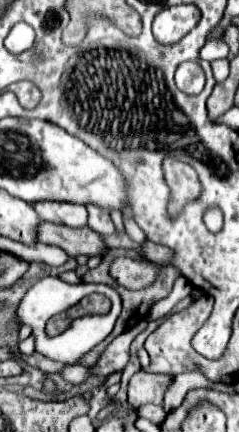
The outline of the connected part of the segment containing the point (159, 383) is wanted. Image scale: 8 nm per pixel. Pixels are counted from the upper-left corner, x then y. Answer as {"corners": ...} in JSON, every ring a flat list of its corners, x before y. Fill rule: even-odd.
{"corners":[[136,372,128,386,128,404,136,410,142,404,162,404,166,384,170,382,170,376,166,374,148,374,148,372]]}

